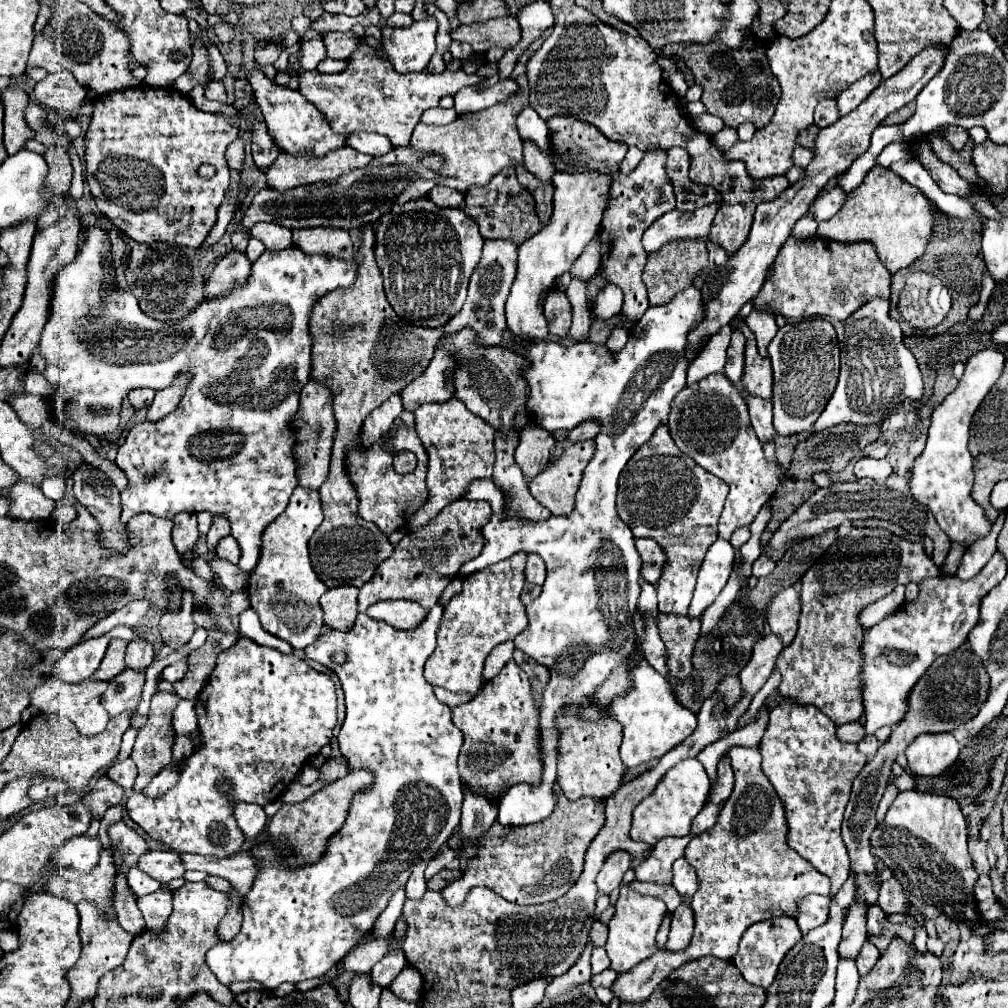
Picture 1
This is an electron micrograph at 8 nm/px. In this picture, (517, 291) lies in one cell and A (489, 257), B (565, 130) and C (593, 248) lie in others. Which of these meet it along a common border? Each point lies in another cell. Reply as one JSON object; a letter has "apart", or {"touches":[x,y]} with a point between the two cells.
{"A":{"touches":[510,288]},"B":{"touches":[584,171]},"C":{"touches":[582,252]}}

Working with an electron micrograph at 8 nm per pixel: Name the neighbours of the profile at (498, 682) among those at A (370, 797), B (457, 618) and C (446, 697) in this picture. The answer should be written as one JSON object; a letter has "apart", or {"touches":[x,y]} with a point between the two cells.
{"A":{"touches":[460,748]},"B":{"touches":[480,690]},"C":{"touches":[463,703]}}

